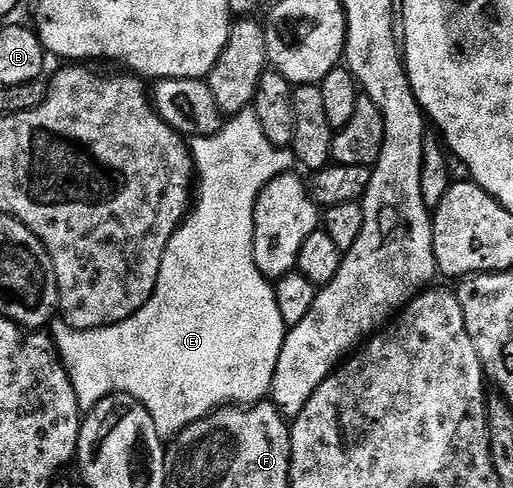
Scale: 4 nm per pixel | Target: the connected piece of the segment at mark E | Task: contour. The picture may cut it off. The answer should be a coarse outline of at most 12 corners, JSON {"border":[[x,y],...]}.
{"border":[[243,108],[189,151],[197,199],[137,314],[49,328],[80,409],[173,438],[266,401],[289,326],[253,258],[292,171]]}

